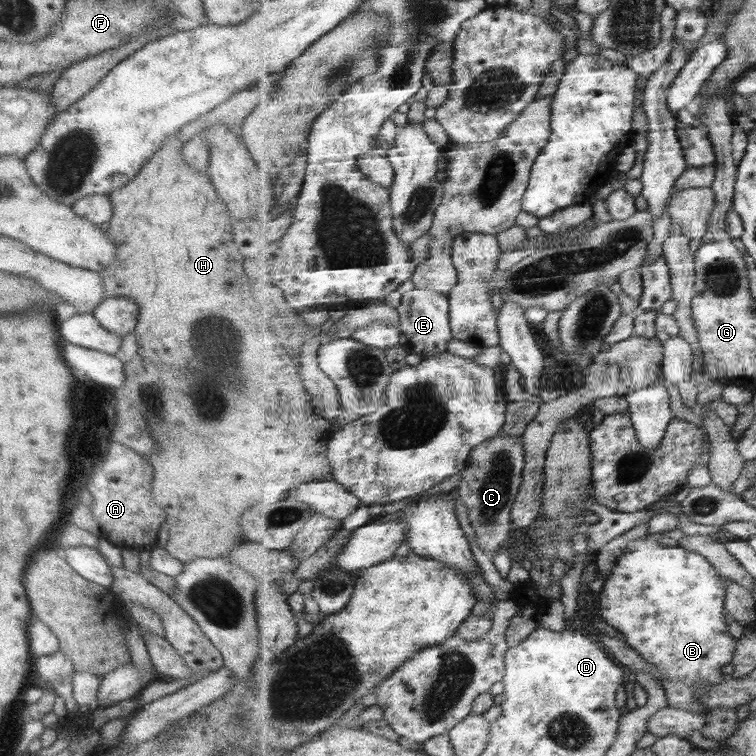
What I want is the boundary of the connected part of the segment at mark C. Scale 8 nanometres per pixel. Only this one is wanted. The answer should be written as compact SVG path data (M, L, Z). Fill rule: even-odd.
M501 432L490 441L475 447L471 451L466 468L461 472L462 480L457 486L456 494L459 494L465 503L470 527L476 535L477 547L481 548L482 552L491 559L494 557L489 554L496 550L501 552L501 544L509 538L509 532L511 532L511 511L515 501L518 499L518 494L522 487L521 482L524 481L525 451L522 436L511 436Z

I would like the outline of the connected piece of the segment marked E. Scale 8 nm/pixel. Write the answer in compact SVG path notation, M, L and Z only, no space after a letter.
M414 288L402 295L398 311L401 319L400 331L402 339L400 344L403 345L411 354L417 354L422 360L425 360L447 352L447 344L449 344L449 340L453 337L450 325L449 295L434 290Z

